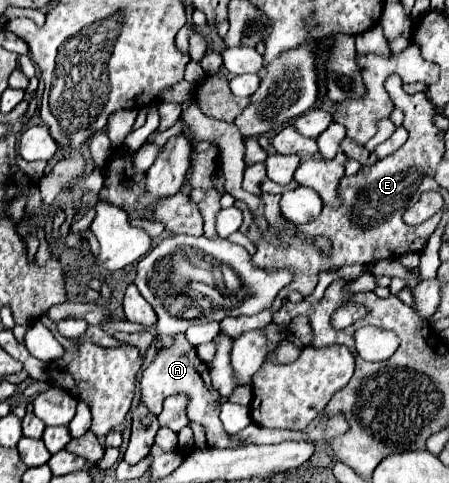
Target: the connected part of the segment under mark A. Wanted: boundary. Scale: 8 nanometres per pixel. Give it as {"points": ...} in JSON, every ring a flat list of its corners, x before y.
{"points":[[176,334,174,336,174,344,162,348,154,362,144,370,142,374,142,402,150,408,150,412,154,412,156,416,162,411,162,402,166,396,184,392,190,396,188,402,188,418,192,422,198,422,206,428,206,438,208,438,208,446,214,448,226,448,226,446,240,446,236,442,232,442,228,438,228,434,224,432,224,426,218,418,220,406,218,406,218,394,216,390,210,386,208,382,208,366,196,356,196,348,186,340,184,334]]}

